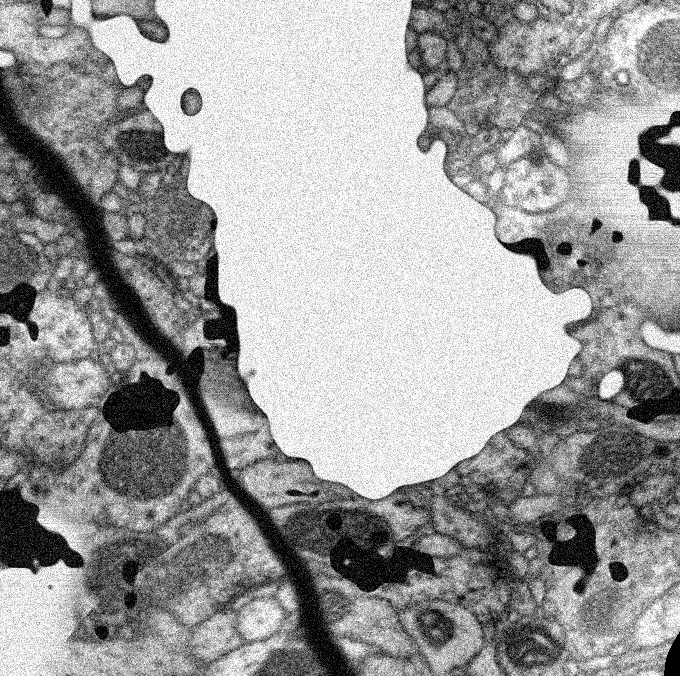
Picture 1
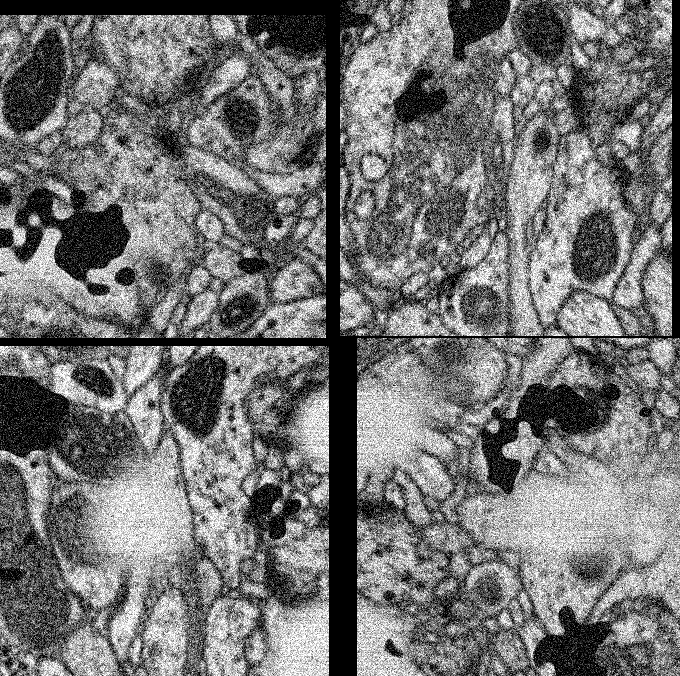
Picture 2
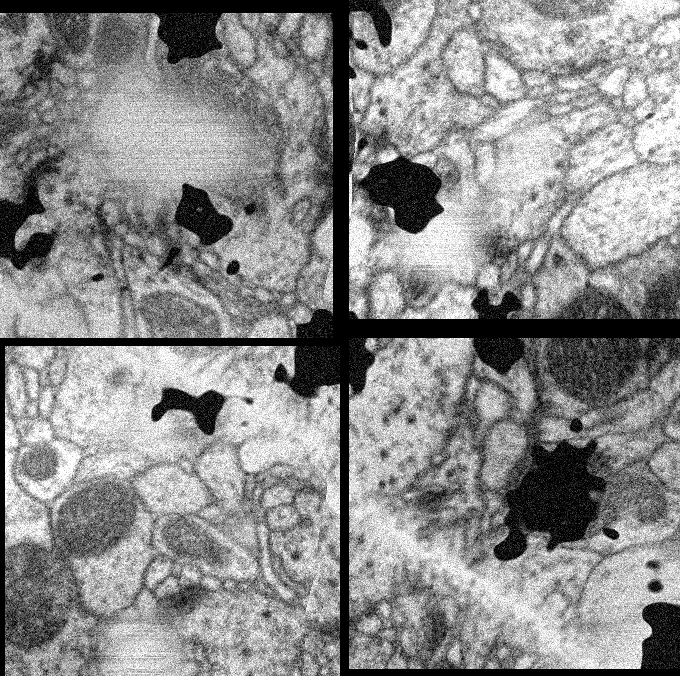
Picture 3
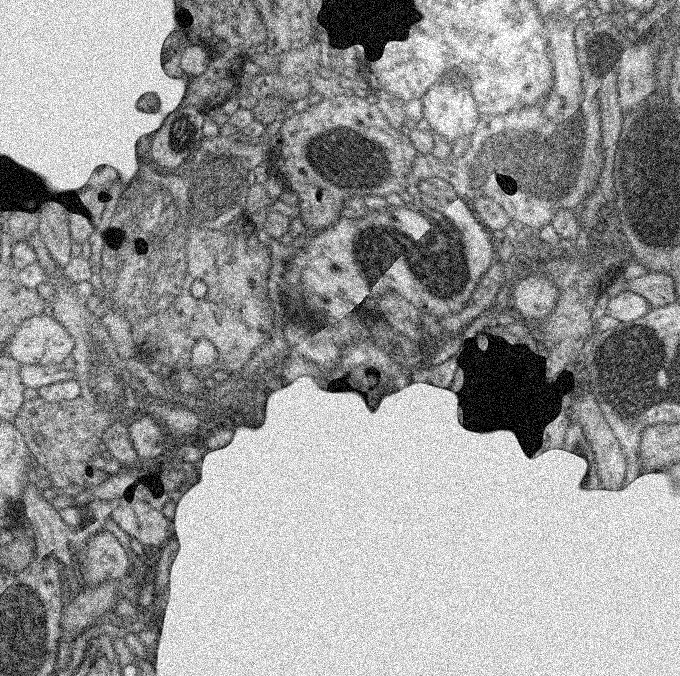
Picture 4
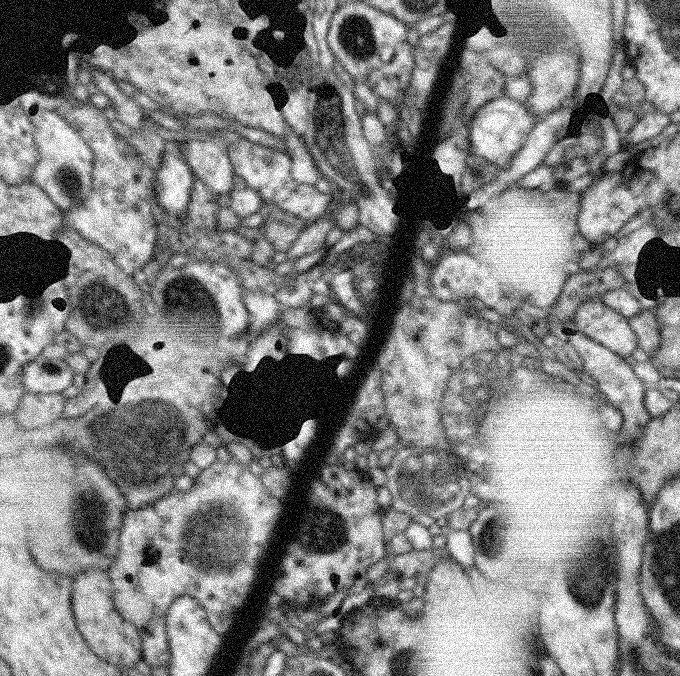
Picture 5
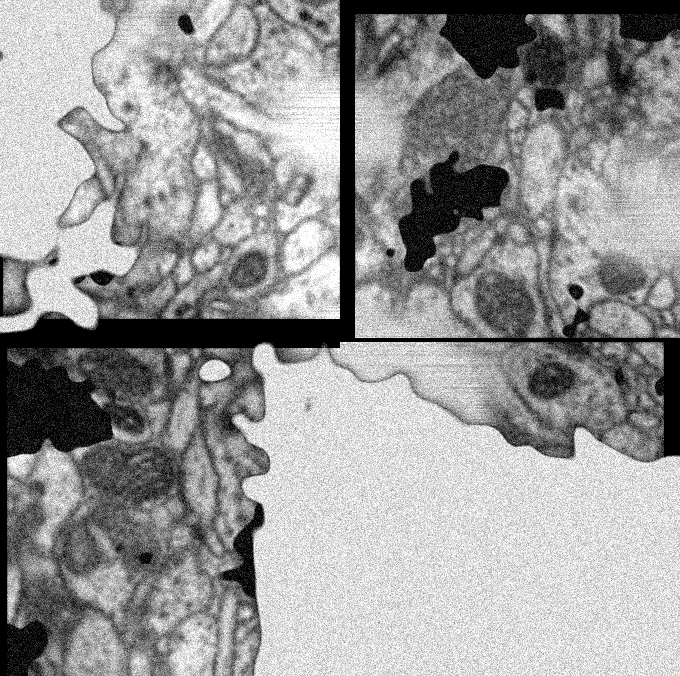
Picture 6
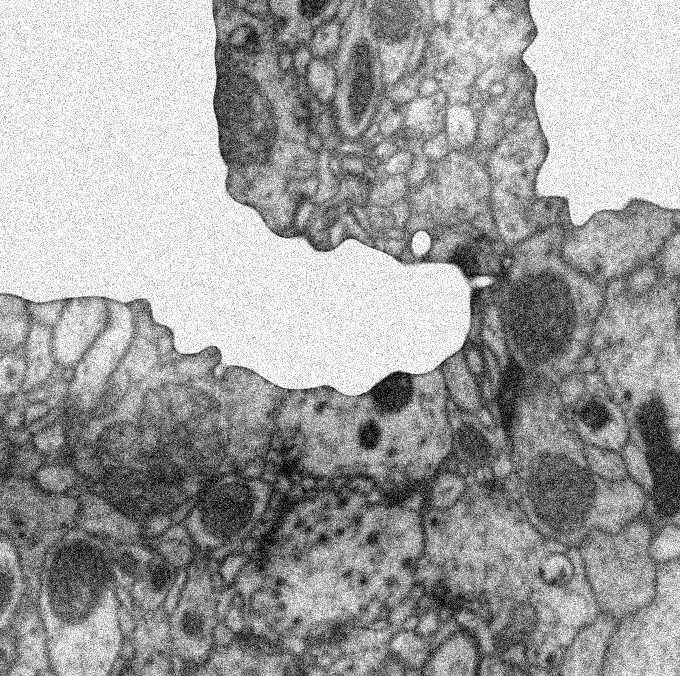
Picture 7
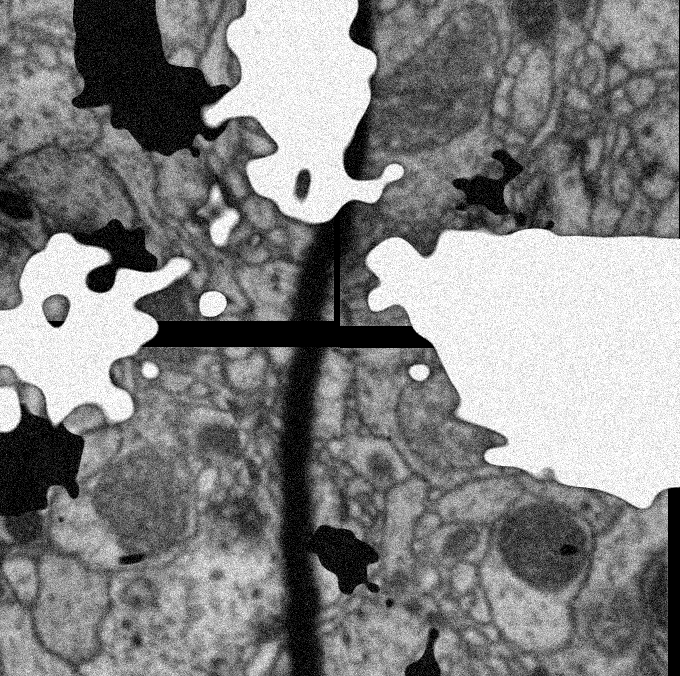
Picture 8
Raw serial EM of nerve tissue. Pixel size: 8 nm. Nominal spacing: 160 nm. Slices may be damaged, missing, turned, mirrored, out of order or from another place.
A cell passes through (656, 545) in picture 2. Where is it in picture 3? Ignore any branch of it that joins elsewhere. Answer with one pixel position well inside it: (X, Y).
(46, 471)

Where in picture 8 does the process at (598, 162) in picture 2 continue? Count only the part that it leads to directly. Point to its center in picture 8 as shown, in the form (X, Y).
(561, 224)

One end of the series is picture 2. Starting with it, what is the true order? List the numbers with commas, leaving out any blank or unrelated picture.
2, 6, 3, 8, 7, 5, 1, 4

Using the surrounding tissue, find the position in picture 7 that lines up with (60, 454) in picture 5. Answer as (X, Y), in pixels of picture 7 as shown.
(623, 508)

